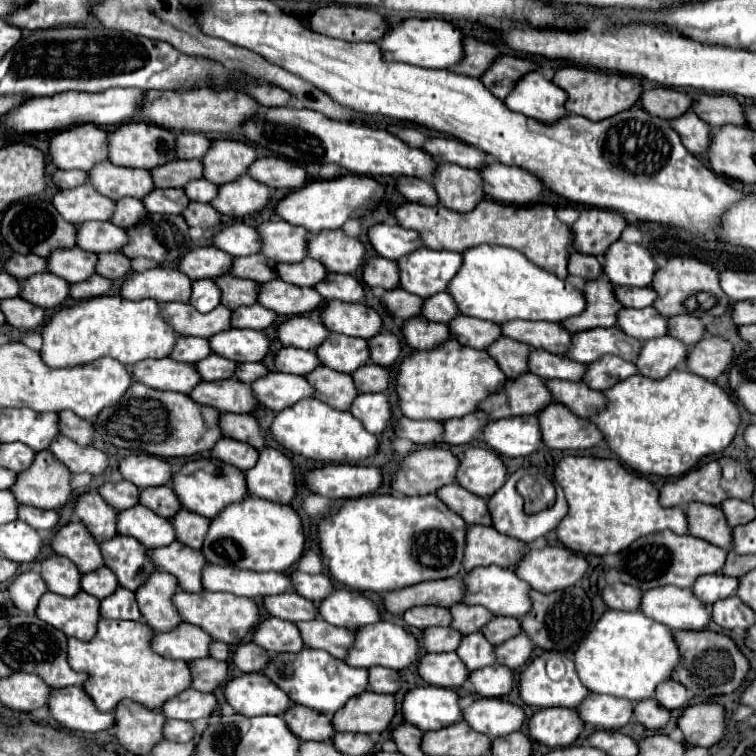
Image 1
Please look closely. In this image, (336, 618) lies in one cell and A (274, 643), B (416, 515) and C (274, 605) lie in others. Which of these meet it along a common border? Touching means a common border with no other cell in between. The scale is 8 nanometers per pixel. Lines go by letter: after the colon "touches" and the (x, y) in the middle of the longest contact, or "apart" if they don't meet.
A: apart
B: touches (354, 590)
C: touches (317, 611)

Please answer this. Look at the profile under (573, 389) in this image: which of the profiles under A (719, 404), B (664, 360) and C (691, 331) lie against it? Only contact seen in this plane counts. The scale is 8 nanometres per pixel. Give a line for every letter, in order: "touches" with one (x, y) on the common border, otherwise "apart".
A: touches (602, 408)
B: apart
C: apart

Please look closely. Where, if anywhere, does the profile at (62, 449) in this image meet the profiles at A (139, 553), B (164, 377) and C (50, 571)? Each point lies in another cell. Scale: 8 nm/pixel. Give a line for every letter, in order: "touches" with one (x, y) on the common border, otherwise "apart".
A: apart
B: apart
C: apart

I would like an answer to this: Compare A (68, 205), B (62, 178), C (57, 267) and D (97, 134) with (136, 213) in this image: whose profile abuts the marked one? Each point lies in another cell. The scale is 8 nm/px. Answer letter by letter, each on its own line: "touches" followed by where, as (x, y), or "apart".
A: touches (112, 210)
B: apart
C: apart
D: apart

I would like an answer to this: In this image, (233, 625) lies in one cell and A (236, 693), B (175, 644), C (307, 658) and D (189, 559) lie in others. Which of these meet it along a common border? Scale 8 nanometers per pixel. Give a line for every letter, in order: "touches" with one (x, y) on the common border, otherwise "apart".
A: apart
B: touches (199, 628)
C: apart
D: touches (189, 591)

